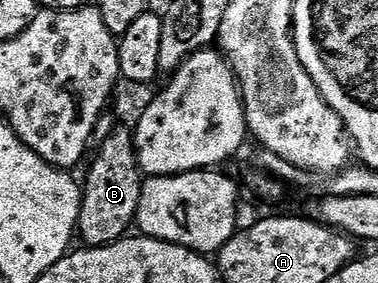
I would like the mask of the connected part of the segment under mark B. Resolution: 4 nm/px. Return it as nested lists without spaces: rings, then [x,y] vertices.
[[[115,127],[112,135],[108,135],[108,139],[100,142],[97,148],[98,154],[95,155],[94,162],[90,165],[90,174],[87,175],[86,181],[84,180],[82,185],[82,206],[80,207],[77,227],[80,237],[86,240],[83,242],[90,247],[110,245],[114,241],[121,241],[131,232],[138,216],[144,180],[142,168],[138,166],[138,152],[134,146],[134,134],[129,128]]]

